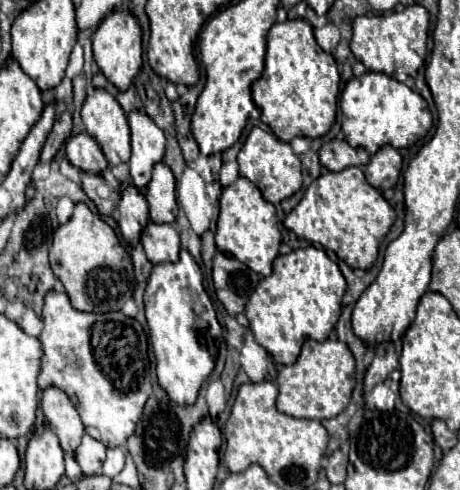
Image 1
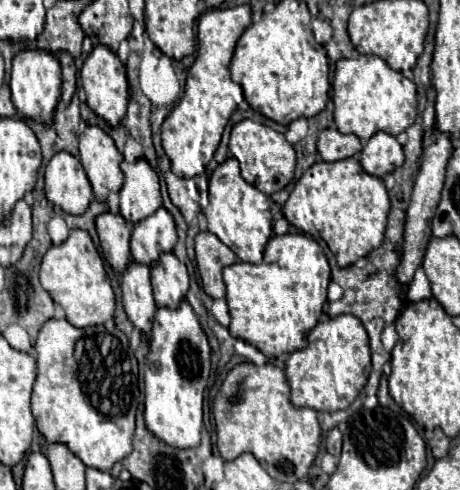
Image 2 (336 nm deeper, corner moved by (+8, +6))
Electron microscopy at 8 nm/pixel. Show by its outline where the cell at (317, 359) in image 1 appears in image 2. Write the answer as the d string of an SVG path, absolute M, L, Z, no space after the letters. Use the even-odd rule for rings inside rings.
M342 314L318 322L308 334L308 346L296 350L286 360L286 378L292 390L290 402L296 408L314 408L318 412L336 412L348 408L370 374L370 344L362 322L356 316Z

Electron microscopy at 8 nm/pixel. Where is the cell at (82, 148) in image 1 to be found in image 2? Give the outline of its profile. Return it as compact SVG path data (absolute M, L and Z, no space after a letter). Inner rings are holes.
M58 152L46 166L44 172L46 198L68 214L84 214L92 200L92 186L84 168L70 152Z

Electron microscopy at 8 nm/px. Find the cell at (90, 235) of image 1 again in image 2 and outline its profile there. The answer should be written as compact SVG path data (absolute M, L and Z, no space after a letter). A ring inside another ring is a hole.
M74 228L70 230L66 242L48 248L48 252L42 256L40 282L42 288L50 292L52 300L64 308L66 320L78 328L104 324L114 314L114 290L104 270L104 262L86 230Z

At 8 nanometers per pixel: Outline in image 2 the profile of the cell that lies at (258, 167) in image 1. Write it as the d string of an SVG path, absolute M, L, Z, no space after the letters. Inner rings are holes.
M242 120L232 128L230 154L240 162L242 178L248 184L256 186L266 196L282 190L294 178L296 154L294 154L292 144L288 144L284 134L280 134L264 124L258 124L254 120Z

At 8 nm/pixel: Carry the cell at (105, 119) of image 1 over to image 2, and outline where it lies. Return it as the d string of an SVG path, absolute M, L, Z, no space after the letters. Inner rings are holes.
M96 124L86 126L80 134L80 162L98 200L106 200L108 192L118 192L122 188L122 154L112 136Z

